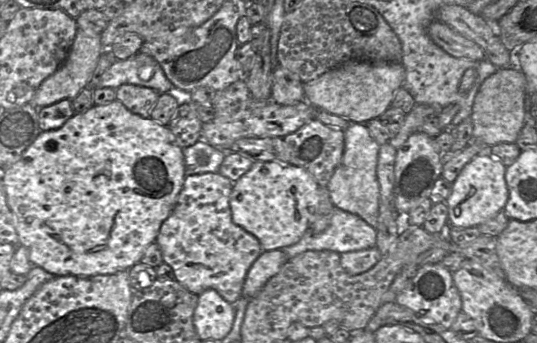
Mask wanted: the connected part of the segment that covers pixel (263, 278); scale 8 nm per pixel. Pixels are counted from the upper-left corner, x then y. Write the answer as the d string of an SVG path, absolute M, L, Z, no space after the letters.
M281 249L263 251L250 267L242 288L242 297L251 300L288 261Z

